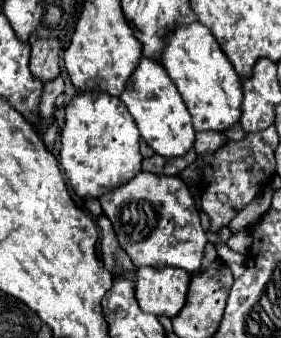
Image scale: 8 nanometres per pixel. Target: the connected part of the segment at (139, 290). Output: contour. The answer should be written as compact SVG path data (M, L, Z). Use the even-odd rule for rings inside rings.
M141 266L135 274L135 298L143 312L173 318L185 304L191 276L171 266Z

